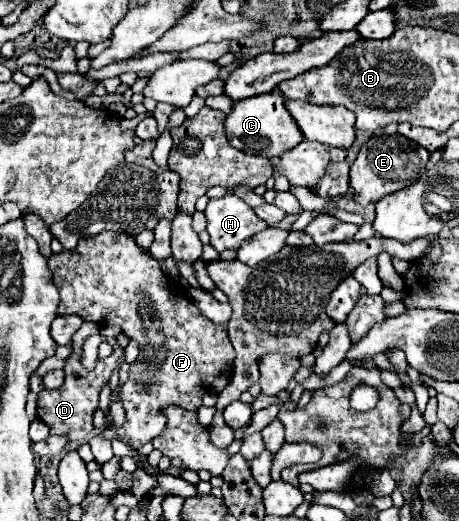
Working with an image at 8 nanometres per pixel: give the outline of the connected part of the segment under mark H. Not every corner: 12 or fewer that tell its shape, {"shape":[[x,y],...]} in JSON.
{"shape":[[235,194],[211,198],[207,232],[217,252],[239,250],[267,228]]}

